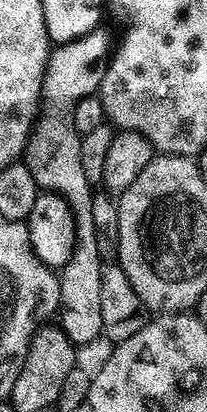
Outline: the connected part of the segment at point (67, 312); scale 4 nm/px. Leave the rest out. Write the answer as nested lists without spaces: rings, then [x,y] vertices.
[[[91,34],[81,36],[67,44],[51,47],[50,57],[42,78],[40,116],[33,122],[32,131],[24,147],[24,163],[42,192],[55,192],[62,196],[74,215],[74,249],[72,258],[60,269],[60,326],[75,346],[90,344],[102,336],[100,318],[100,282],[104,257],[98,249],[96,228],[92,222],[92,202],[95,193],[90,192],[92,182],[80,166],[80,135],[72,127],[71,116],[76,105],[84,98],[97,93],[106,73],[106,62],[112,51],[112,40],[106,36]]]

